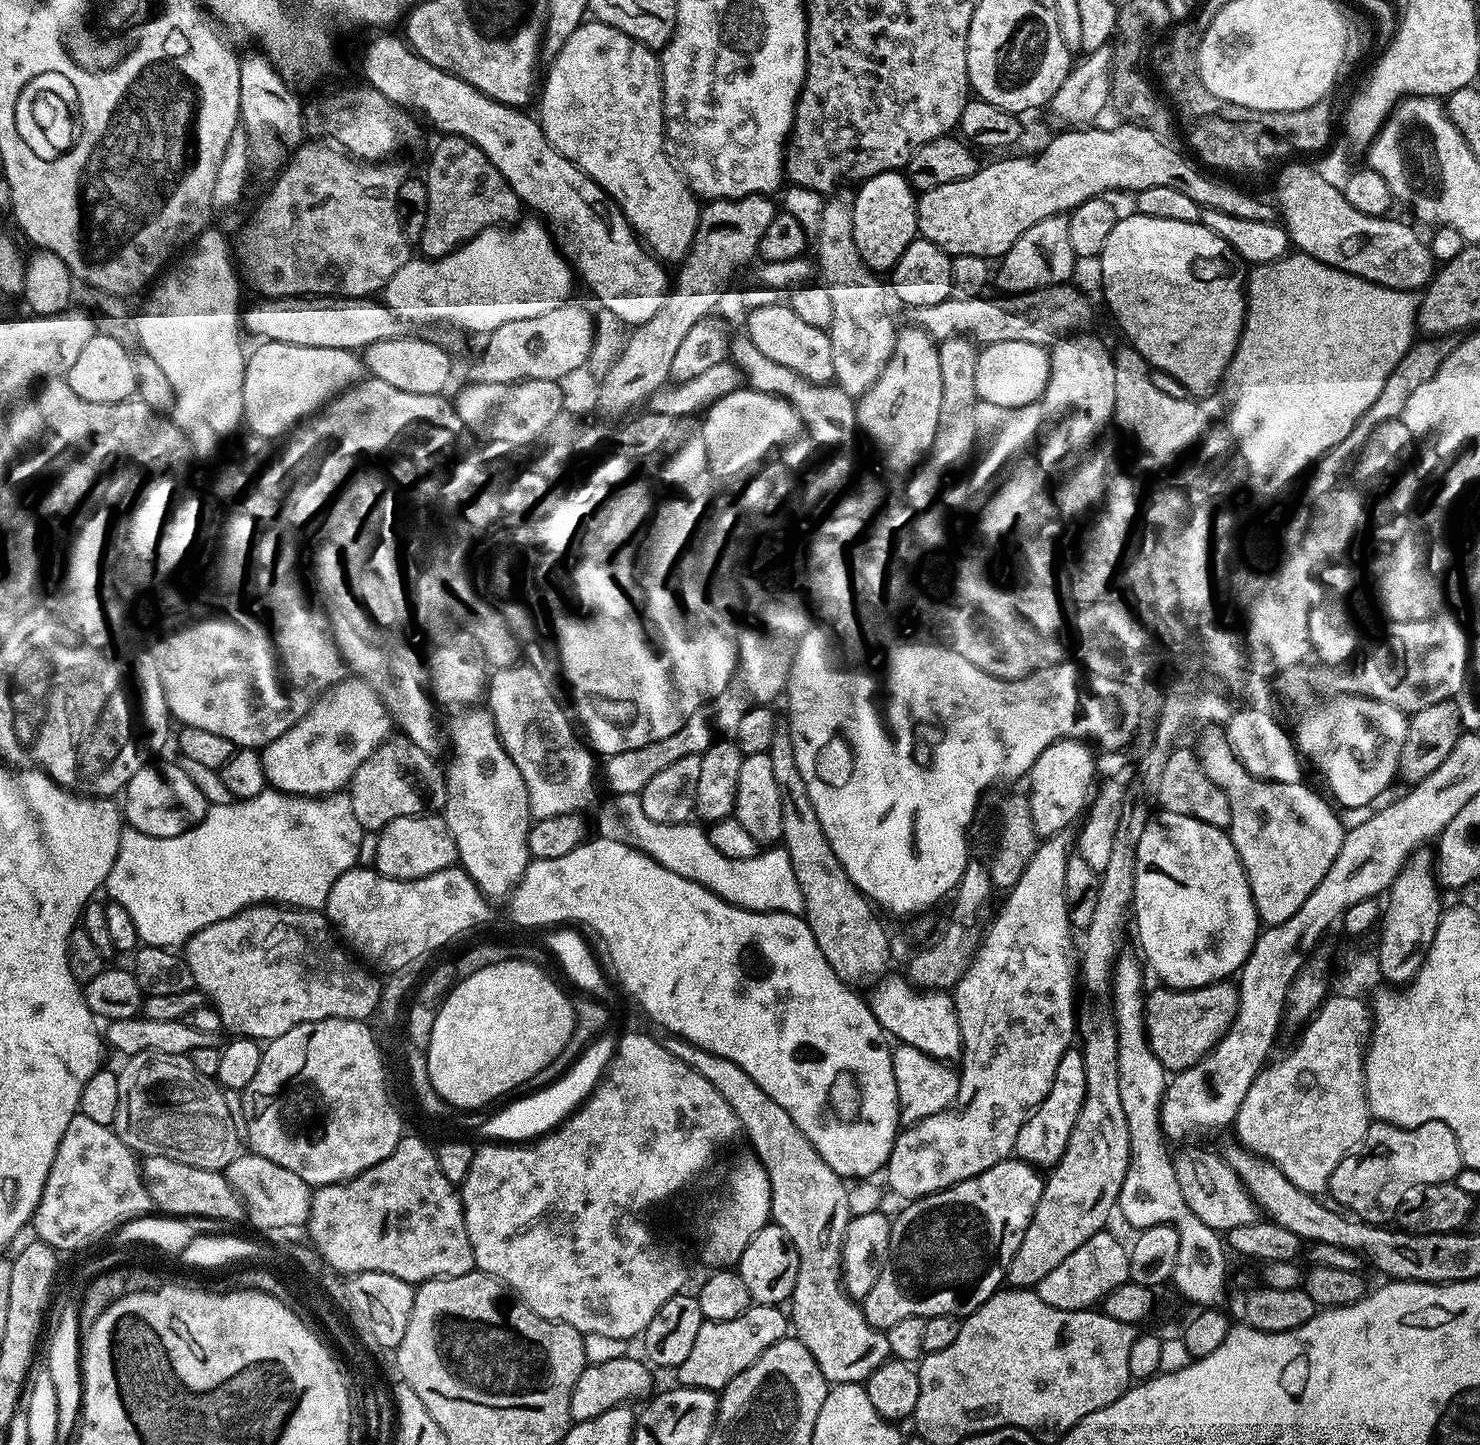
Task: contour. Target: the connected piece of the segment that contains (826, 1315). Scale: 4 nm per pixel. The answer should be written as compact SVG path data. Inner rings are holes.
M667 1037L663 1041L664 1048L674 1054L682 1062L686 1062L721 1094L739 1118L741 1129L748 1134L748 1138L755 1150L755 1157L764 1168L765 1176L770 1178L771 1186L771 1219L773 1223L786 1230L788 1241L794 1246L798 1254L798 1278L794 1282L794 1290L790 1297L790 1324L794 1329L795 1339L800 1340L814 1354L814 1362L818 1362L818 1370L828 1379L829 1385L834 1384L864 1384L882 1362L892 1356L887 1331L870 1326L866 1322L863 1307L853 1300L844 1290L840 1275L840 1255L844 1249L844 1235L848 1229L850 1213L848 1211L849 1185L845 1177L840 1176L814 1150L810 1138L794 1126L794 1118L786 1114L786 1110L775 1102L737 1063L729 1059L704 1051L697 1044L690 1043L680 1037Z

